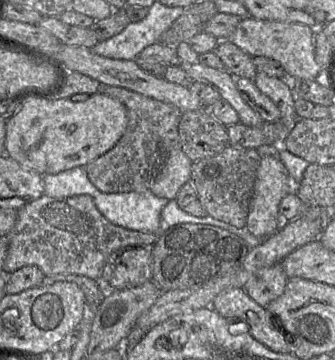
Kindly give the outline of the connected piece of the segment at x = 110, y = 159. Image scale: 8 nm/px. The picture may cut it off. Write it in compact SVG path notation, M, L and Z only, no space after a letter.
M100 84L99 92L120 101L126 107L128 123L116 145L86 166L89 180L103 193L150 191L170 151L179 146L178 124L182 112L172 104L121 87Z

